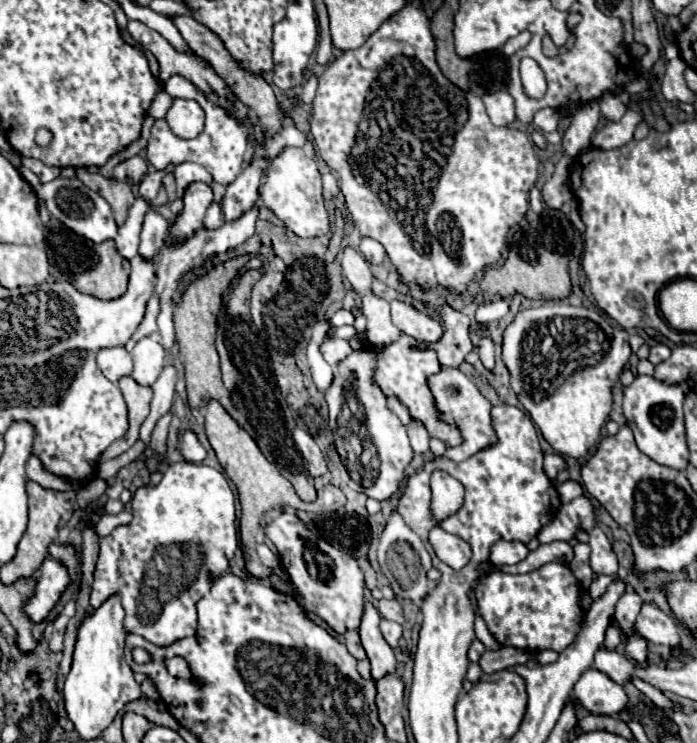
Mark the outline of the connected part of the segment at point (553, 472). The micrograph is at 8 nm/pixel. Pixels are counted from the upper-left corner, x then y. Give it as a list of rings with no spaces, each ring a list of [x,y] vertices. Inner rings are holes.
[[[546,454],[544,455],[543,468],[545,473],[547,473],[547,477],[551,479],[551,481],[555,481],[555,477],[557,477],[557,473],[561,471],[561,469],[565,469],[567,464],[561,456],[557,454]]]

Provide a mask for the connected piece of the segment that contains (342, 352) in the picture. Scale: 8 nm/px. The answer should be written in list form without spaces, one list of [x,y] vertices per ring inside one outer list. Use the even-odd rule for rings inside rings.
[[[325,339],[321,345],[321,355],[331,367],[337,367],[351,351],[351,345],[343,339]]]

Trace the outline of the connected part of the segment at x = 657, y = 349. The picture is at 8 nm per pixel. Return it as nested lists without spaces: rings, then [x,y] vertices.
[[[655,345],[655,347],[651,347],[649,361],[651,361],[653,365],[659,365],[659,363],[665,361],[669,355],[671,355],[671,349],[669,349],[667,345]]]

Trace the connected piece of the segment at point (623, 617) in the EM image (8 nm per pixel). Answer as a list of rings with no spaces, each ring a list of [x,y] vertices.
[[[635,591],[625,593],[625,595],[617,601],[615,615],[613,615],[615,621],[613,621],[613,623],[619,625],[619,629],[621,629],[623,633],[627,633],[627,631],[633,627],[633,621],[635,621],[635,617],[639,615],[641,605],[643,605],[643,599],[641,599]]]

